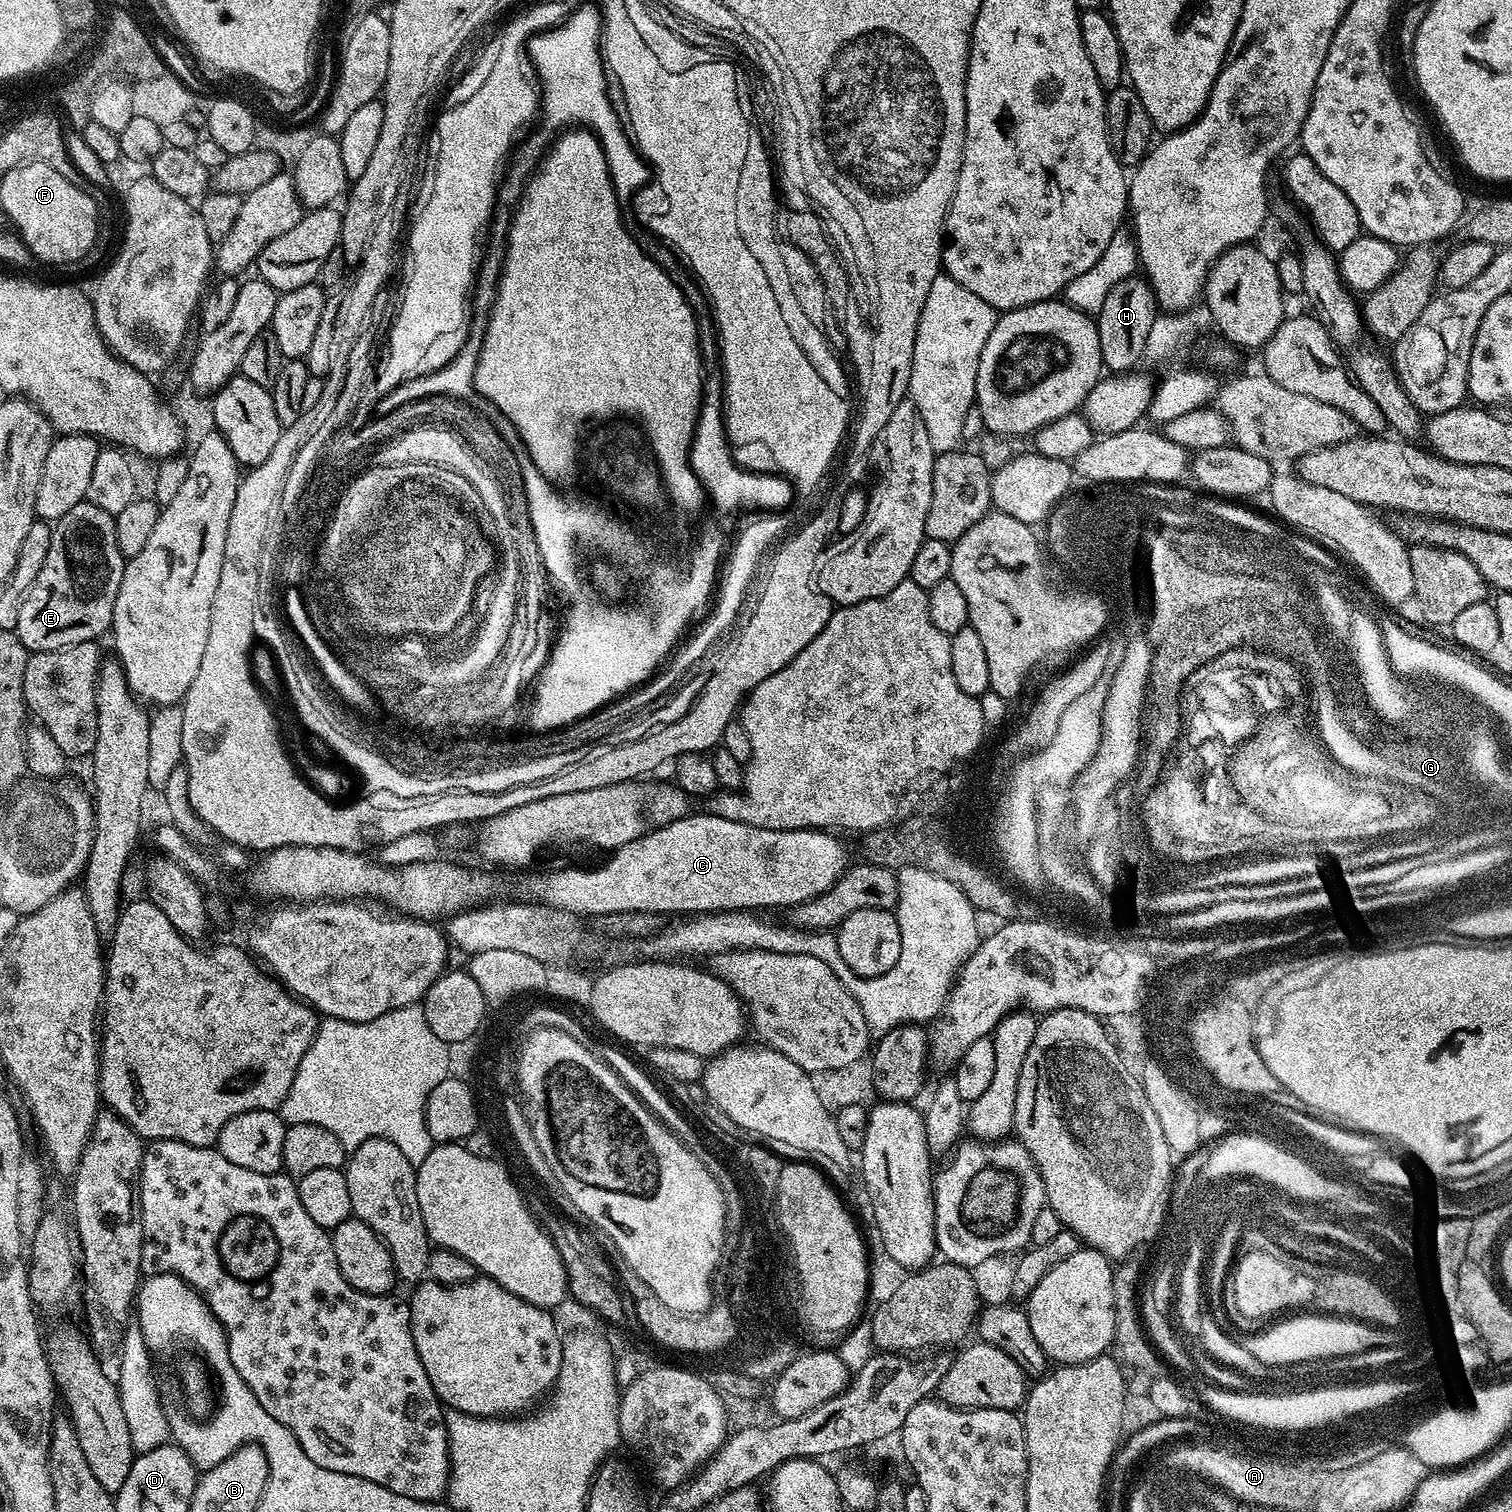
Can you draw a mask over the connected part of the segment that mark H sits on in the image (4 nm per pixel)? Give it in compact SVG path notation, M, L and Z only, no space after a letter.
M1143 275L1126 277L1114 286L1114 290L1110 290L1110 294L1106 294L1106 302L1102 302L1102 310L1095 313L1094 319L1100 339L1100 363L1109 373L1131 372L1139 365L1136 363L1140 359L1145 359L1146 338L1157 315L1156 295Z

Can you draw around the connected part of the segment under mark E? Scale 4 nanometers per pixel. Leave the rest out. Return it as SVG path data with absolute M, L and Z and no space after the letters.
M87 502L74 506L70 514L55 521L50 538L50 554L34 578L34 586L24 595L18 610L16 636L29 653L62 650L87 640L99 641L100 635L112 627L114 598L118 598L118 586L122 586L122 574L126 557L118 550L118 538L114 534L115 515Z

